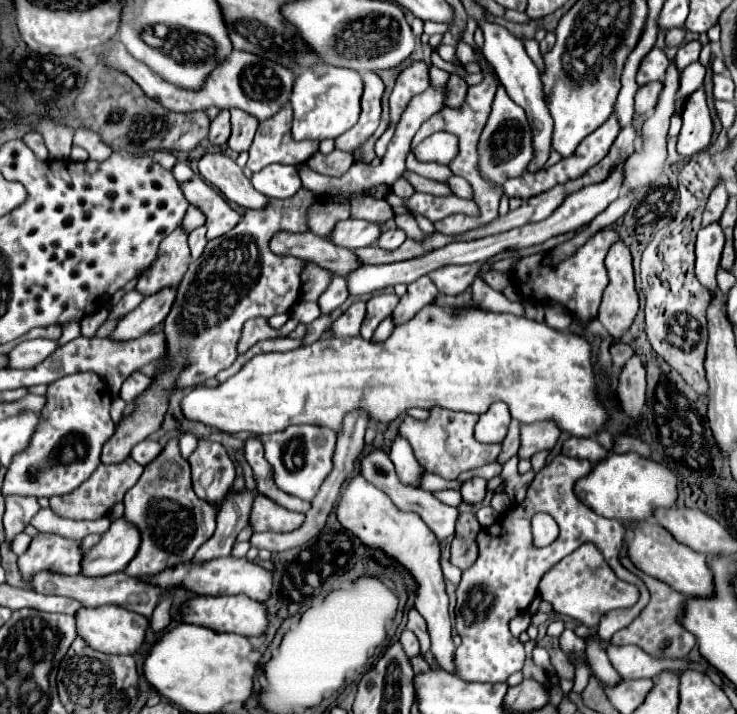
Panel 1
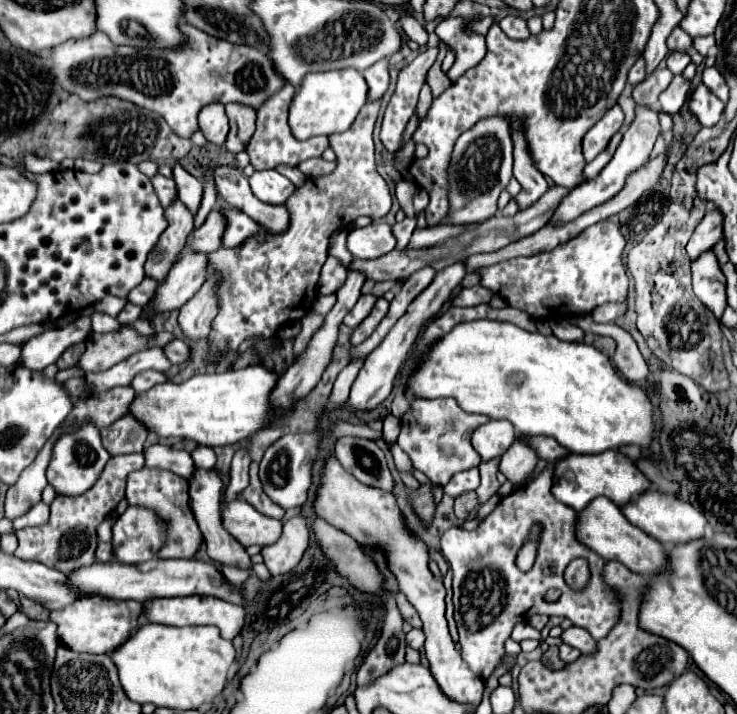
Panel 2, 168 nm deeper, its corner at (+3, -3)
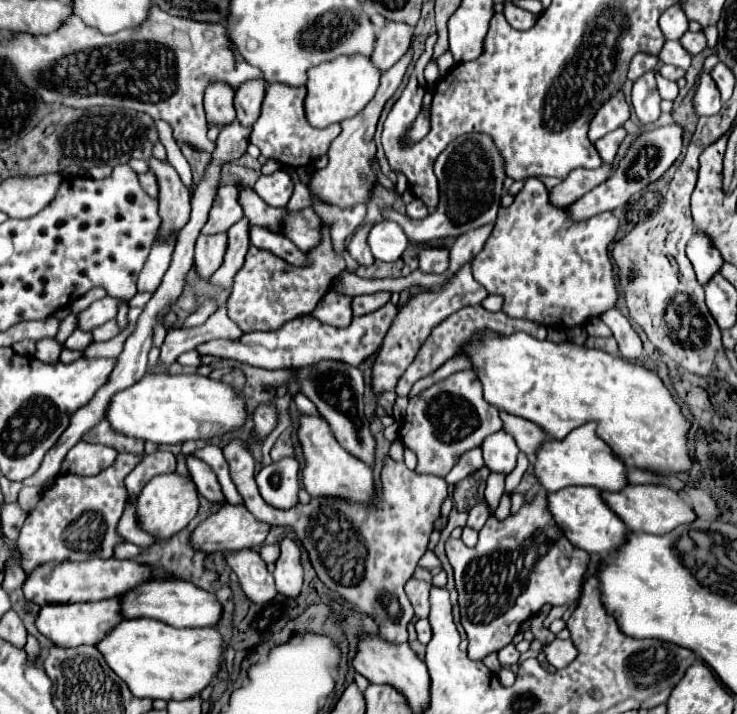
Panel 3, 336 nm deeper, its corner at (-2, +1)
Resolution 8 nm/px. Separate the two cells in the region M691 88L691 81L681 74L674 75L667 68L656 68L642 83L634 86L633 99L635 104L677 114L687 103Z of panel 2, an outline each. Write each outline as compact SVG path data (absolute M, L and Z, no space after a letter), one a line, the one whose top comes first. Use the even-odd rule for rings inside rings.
M656 68L642 83L634 86L633 99L635 104L645 105L651 108L658 107L660 93L668 88L673 78L674 74L667 68Z
M681 74L674 75L668 88L659 95L658 110L669 114L679 113L688 101L691 88L691 81L684 79Z

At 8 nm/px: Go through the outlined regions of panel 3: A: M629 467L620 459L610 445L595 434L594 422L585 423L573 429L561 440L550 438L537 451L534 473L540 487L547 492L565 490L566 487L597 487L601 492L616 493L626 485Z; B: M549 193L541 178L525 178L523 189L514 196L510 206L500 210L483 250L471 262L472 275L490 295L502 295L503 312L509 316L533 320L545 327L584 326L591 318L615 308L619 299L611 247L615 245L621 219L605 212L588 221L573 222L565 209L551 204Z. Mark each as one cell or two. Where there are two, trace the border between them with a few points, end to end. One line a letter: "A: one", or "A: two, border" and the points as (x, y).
A: one
B: one

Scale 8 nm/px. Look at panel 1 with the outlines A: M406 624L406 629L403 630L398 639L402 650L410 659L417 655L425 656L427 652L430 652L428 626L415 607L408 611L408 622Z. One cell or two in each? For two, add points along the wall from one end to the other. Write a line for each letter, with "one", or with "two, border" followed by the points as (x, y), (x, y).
A: two, border (406, 629), (418, 641), (420, 654)

